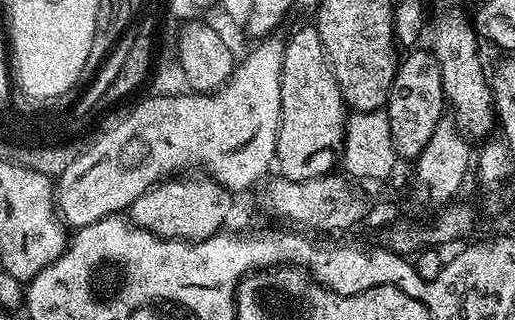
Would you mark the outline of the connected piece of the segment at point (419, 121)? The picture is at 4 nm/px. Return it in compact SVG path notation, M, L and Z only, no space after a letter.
M407 51L401 57L398 67L394 69L394 81L390 87L390 96L384 105L390 127L390 146L393 155L395 157L403 156L407 162L418 159L424 146L428 146L428 138L432 138L436 126L444 118L440 62L436 62L433 51L418 51Z

